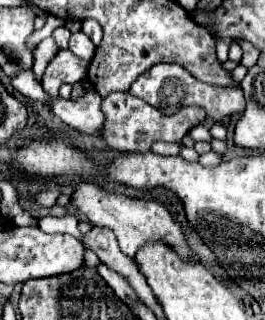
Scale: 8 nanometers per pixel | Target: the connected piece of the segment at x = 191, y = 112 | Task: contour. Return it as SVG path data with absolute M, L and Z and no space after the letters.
M117 92L117 94L109 94L103 102L101 102L101 110L105 114L105 130L101 134L101 138L115 150L119 152L147 152L151 148L153 142L163 140L163 142L181 142L183 136L197 124L203 124L207 120L205 110L201 110L199 106L191 106L191 108L183 108L177 114L165 116L159 110L155 110L153 106L149 106L145 100L135 98L129 92Z

